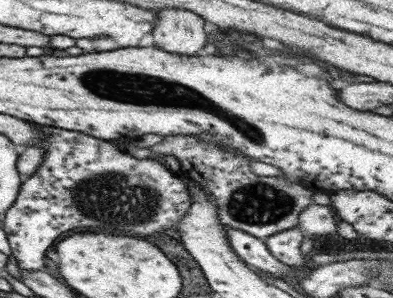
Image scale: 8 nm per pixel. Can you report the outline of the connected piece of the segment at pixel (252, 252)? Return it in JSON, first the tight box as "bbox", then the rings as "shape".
{"bbox":[225,228,298,279],"shape":[[[235,228],[226,230],[225,235],[230,248],[246,265],[252,265],[256,270],[272,277],[282,279],[282,276],[291,275],[297,278],[298,271],[276,260],[266,248],[263,239]]]}

